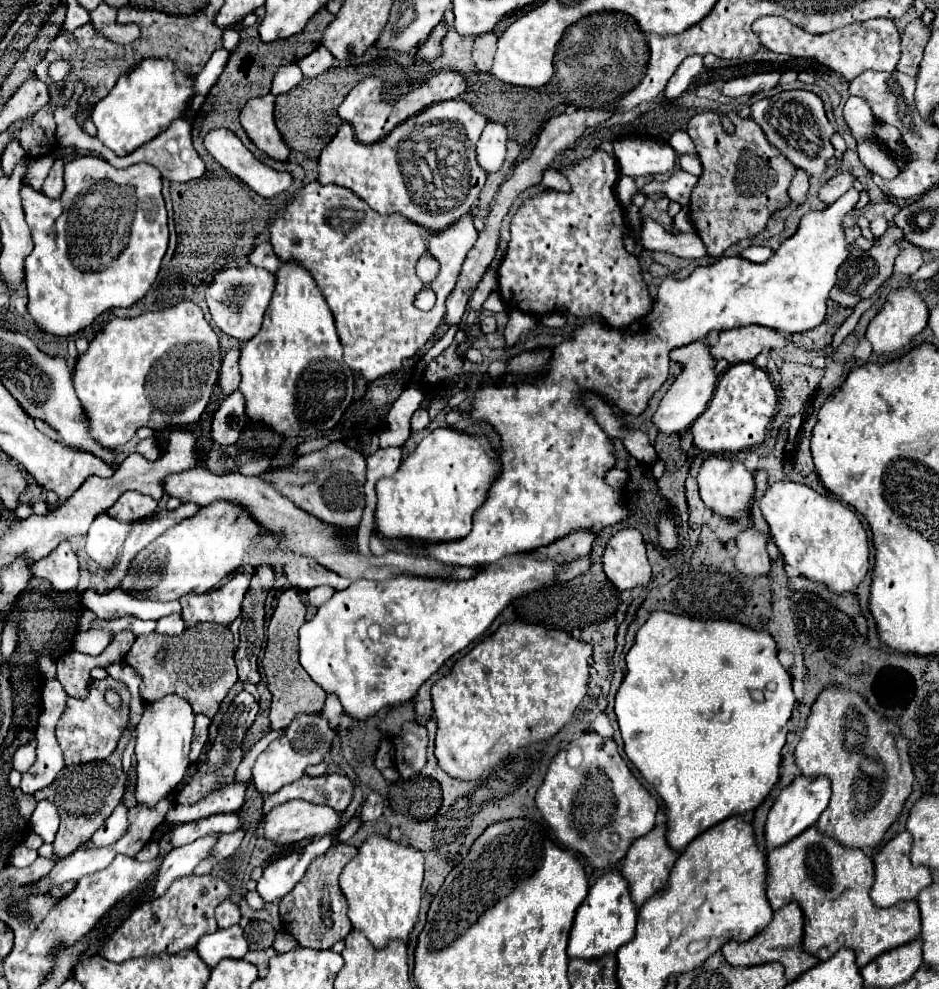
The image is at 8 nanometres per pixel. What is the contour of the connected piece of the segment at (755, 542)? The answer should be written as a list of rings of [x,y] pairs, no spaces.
[[[752,524],[744,532],[740,532],[736,536],[738,554],[734,558],[738,572],[746,574],[748,578],[764,576],[766,572],[770,572],[770,556],[766,544],[768,544],[768,536],[758,532]]]

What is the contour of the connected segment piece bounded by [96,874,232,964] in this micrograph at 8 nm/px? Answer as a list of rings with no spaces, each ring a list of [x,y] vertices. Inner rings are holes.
[[[188,874],[186,878],[178,878],[170,884],[164,896],[158,896],[152,902],[142,904],[136,908],[116,930],[114,934],[102,944],[96,952],[98,956],[110,962],[124,962],[130,958],[140,956],[156,956],[162,952],[178,954],[186,948],[194,948],[196,942],[204,934],[212,934],[218,930],[214,920],[214,910],[220,902],[230,898],[232,890],[230,884],[218,876],[196,876]]]

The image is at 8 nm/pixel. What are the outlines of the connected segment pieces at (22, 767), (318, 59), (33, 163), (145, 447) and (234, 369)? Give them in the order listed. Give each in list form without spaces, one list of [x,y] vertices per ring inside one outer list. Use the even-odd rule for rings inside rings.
[[[30,742],[30,744],[16,750],[16,754],[14,754],[14,770],[24,774],[34,764],[34,760],[36,760],[36,742]]]
[[[318,46],[312,54],[298,60],[298,66],[306,78],[314,78],[314,76],[320,76],[326,70],[330,70],[334,66],[334,62],[336,62],[334,56],[330,56],[324,46]]]
[[[48,154],[44,158],[36,158],[36,160],[30,160],[28,166],[26,166],[26,172],[24,172],[24,178],[26,178],[26,184],[32,186],[34,190],[40,190],[42,188],[42,182],[44,178],[48,176],[50,168],[52,168],[52,162],[54,158]]]
[[[146,438],[138,444],[138,452],[148,458],[148,460],[156,460],[158,458],[158,446],[156,446],[156,440],[154,438]]]
[[[232,348],[232,350],[224,356],[224,362],[222,362],[222,368],[220,368],[220,378],[218,378],[218,386],[222,388],[222,394],[224,394],[224,396],[228,396],[228,394],[232,394],[234,390],[238,390],[238,384],[240,384],[238,356],[240,356],[240,350],[238,350],[238,348]]]

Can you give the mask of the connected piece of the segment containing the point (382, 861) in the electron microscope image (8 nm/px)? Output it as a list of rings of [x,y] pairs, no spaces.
[[[368,836],[358,854],[346,864],[340,874],[340,888],[348,900],[348,918],[352,926],[376,946],[386,946],[388,940],[408,940],[420,910],[422,898],[424,856],[412,846],[390,840],[388,836]]]

